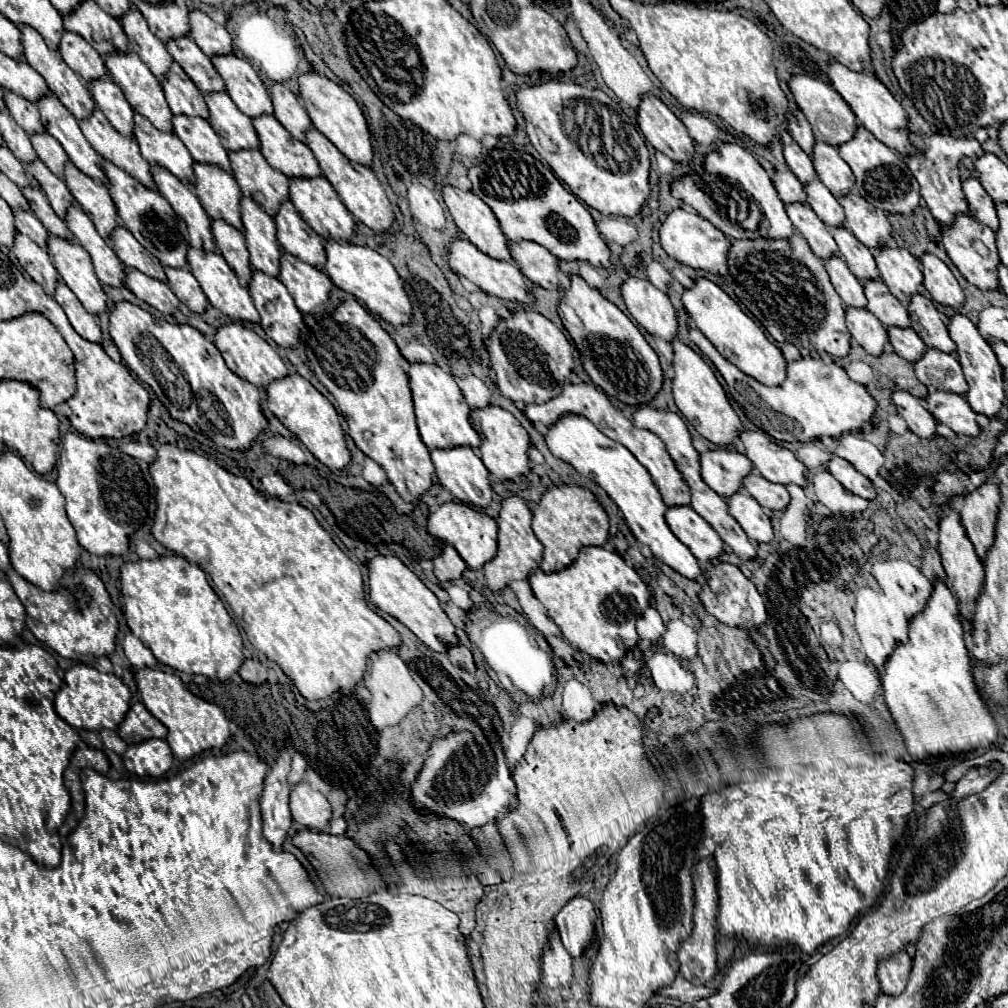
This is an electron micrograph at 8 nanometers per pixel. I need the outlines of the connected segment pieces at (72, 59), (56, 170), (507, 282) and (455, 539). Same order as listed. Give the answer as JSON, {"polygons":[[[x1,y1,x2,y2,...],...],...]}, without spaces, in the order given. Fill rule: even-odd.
{"polygons":[[[64,31,58,51,66,61,66,65,72,71,76,71,84,81,92,81,106,75,104,59,100,59,98,51,88,41,84,41,78,33]],[[48,131,30,135,30,141,32,141,32,147,34,147,38,159,42,159,44,165,46,165,54,175,58,175,60,179,64,179,62,173,64,173,64,163,68,161,68,155,64,153,62,145,60,145]],[[464,235,452,239,452,243,450,243,448,251,446,251,446,261,448,261,448,265,450,265,450,269,454,273,466,277,468,281,478,285,488,295,494,295,494,297,500,297,500,299,508,299,508,301,518,301,518,303,524,303,524,305,528,305,534,299,530,295,530,281,520,273,520,269,514,263,488,257,486,253,478,251]],[[444,503,438,509,434,509,434,513,428,517,428,533,454,545,470,569,482,567,496,555,496,537,498,537,496,519,468,503]]]}

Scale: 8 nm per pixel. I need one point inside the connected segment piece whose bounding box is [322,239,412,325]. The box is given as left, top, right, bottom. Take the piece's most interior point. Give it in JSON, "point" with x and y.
{"point":[360,271]}

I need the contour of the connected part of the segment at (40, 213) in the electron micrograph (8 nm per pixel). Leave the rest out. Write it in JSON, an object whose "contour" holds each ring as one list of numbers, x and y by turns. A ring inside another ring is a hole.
{"contour":[[22,187,22,195,28,199,32,213,38,217,38,221,56,237,64,237,64,239,74,239,72,233,68,231,66,223,52,211,48,199,44,197,44,193,40,189,34,187]]}

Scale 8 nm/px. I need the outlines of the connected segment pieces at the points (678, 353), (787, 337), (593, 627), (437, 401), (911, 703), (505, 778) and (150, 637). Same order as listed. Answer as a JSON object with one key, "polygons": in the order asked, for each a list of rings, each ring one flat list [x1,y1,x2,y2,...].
{"polygons":[[[674,339,672,341,672,351,674,351,674,379,672,379,672,397,680,409,680,413,692,423,692,427,706,437,708,441,726,447,730,445,730,441,734,437,738,437,738,433,742,431,742,423,736,415,736,411,732,409,722,385,718,383,714,371,710,369,710,365,688,345,684,345,682,341]],[[796,231,788,239,740,239,730,241,728,279,732,291,746,309,766,327,776,341,788,341,810,351,826,351,846,357,850,333,844,323,844,303,834,291,824,261,812,253]],[[582,547,572,565,546,573,532,571,528,577,532,593,544,605,548,617,560,627,562,637,590,657,610,663,622,661,626,651,638,643,634,621,642,615,648,603,648,589,640,575,624,563,616,551,604,547]],[[410,363,406,369,406,375,410,379,418,431,420,431,420,437,428,449,456,447,456,445,466,445,466,447,480,445,480,437,468,423,470,407,466,405,464,395,460,391,460,387,456,385,454,377,446,369,438,367,436,363,430,363,430,365,428,363]],[[944,581,934,583,926,607,912,619,908,627,908,641,898,643,884,663,882,687,886,705,896,721,896,727,900,729,904,743,916,761,974,753,978,749,988,749,998,741,998,727,972,679,970,657,962,639,962,617,958,599]],[[460,731,446,739,434,739,428,755,420,777,412,785,412,803,424,813,446,815,472,829,510,813,518,805,516,783,500,747,494,751,488,745,478,745,470,731]],[[180,555,128,561,122,565,120,593,124,599,124,617,130,631,154,653,160,663,176,671,206,675,218,681,230,679,240,669,244,661,240,631,228,615,220,597,214,593,214,589,210,589,206,573,198,565,188,563]]]}

